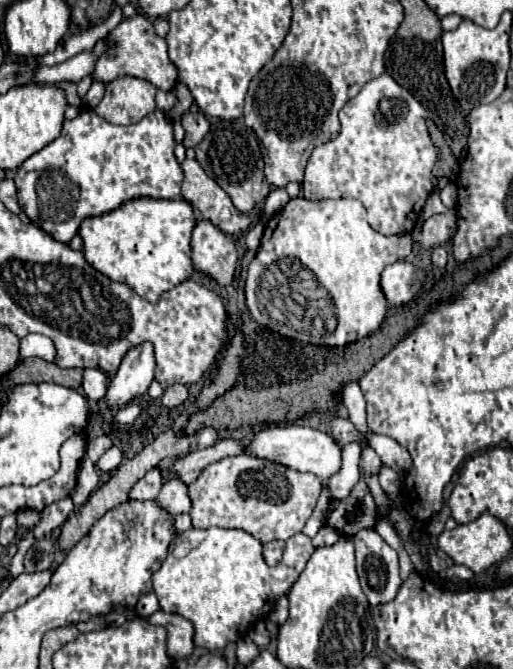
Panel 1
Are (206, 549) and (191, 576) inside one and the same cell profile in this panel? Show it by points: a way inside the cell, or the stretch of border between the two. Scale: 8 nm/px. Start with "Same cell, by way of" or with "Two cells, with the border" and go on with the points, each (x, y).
Same cell, by way of (193, 560)

